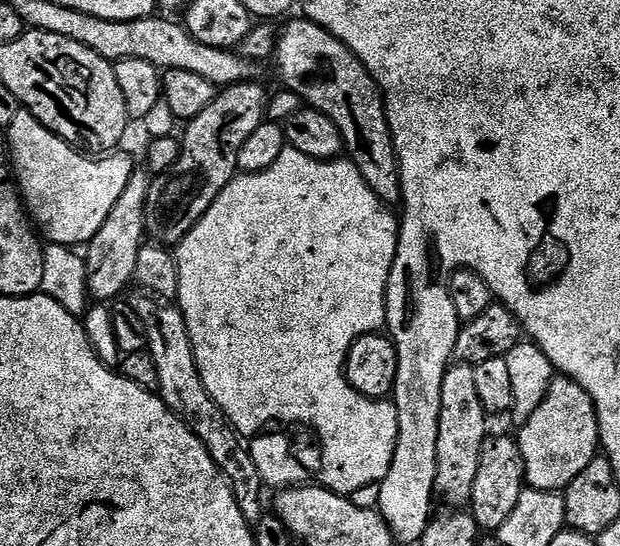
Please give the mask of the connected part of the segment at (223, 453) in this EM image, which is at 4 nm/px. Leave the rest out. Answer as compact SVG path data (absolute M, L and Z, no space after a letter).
M138 292L135 298L131 297L129 303L136 316L140 316L144 329L148 331L148 344L145 349L156 363L156 373L160 379L158 397L162 398L168 409L198 437L200 444L208 448L212 460L222 469L222 474L229 482L236 496L236 504L240 504L240 512L244 512L247 522L257 524L264 516L264 483L260 476L260 468L256 468L256 460L252 460L246 443L238 437L234 425L224 416L224 412L220 412L216 400L208 396L208 388L204 388L204 380L200 380L200 372L196 368L196 356L192 340L188 336L188 324L181 310L177 305L167 304L142 292Z

